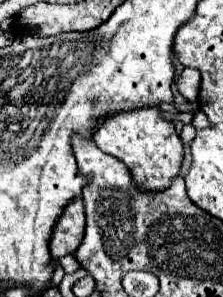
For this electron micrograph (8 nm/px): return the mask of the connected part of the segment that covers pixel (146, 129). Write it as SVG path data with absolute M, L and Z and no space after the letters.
M140 107L112 113L100 119L92 139L102 151L124 161L132 173L132 179L146 191L166 189L182 165L182 141L174 129L174 123L162 117L160 107Z

